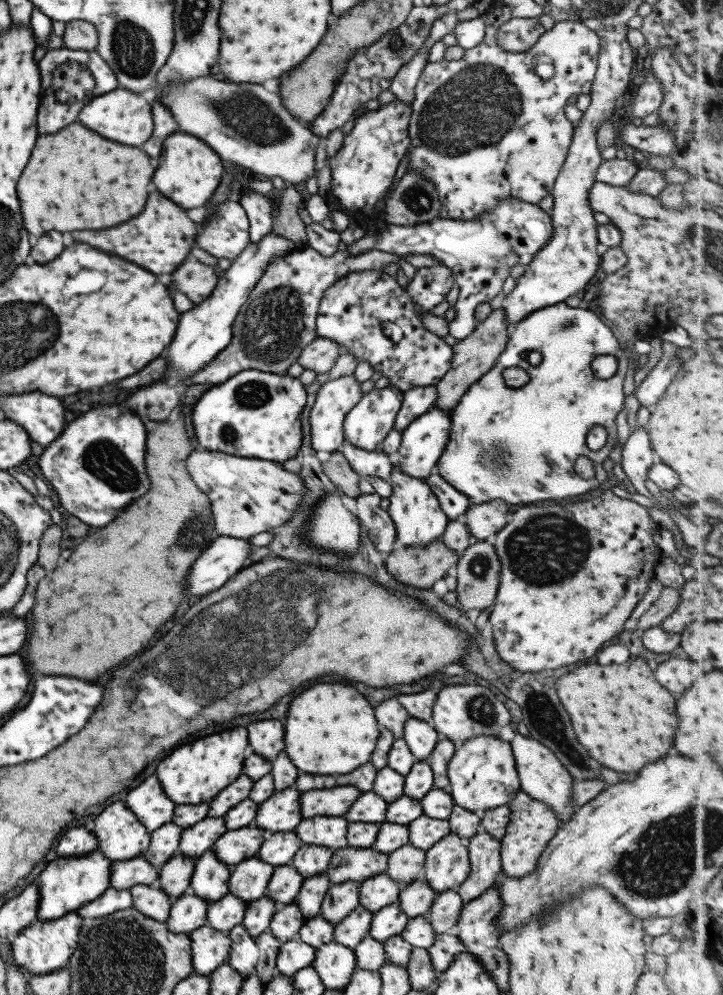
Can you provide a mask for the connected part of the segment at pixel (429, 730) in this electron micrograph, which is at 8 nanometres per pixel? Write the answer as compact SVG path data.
M407 717L403 725L402 739L417 761L427 760L439 739L438 732L431 724L418 718Z

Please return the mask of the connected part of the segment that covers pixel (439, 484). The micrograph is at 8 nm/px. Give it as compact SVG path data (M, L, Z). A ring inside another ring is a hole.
M434 467L431 474L424 479L430 486L431 492L436 496L439 508L449 519L457 520L468 509L470 500L467 496L455 490L446 480L443 480L437 467Z

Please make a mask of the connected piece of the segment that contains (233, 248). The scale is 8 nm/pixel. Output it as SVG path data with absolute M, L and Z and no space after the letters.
M238 202L218 204L218 210L204 216L197 228L195 246L224 264L239 256L250 243L248 218Z

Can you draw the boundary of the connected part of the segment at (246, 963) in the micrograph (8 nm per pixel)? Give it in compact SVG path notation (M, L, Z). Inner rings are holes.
M241 924L233 926L225 933L231 940L227 964L236 970L242 978L255 972L255 963L258 957L258 948L253 938L245 932Z

